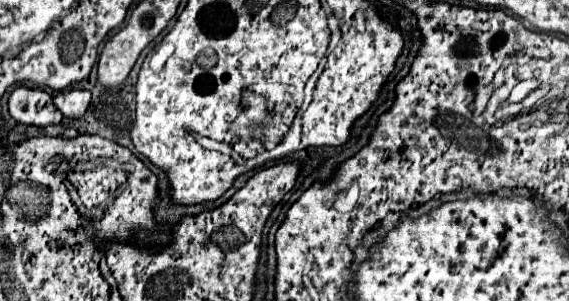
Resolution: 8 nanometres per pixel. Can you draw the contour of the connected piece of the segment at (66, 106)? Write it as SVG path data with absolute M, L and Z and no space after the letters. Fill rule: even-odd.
M65 90L55 94L53 98L55 106L61 110L63 116L67 118L81 118L85 114L85 110L89 108L91 102L91 92L89 90Z

